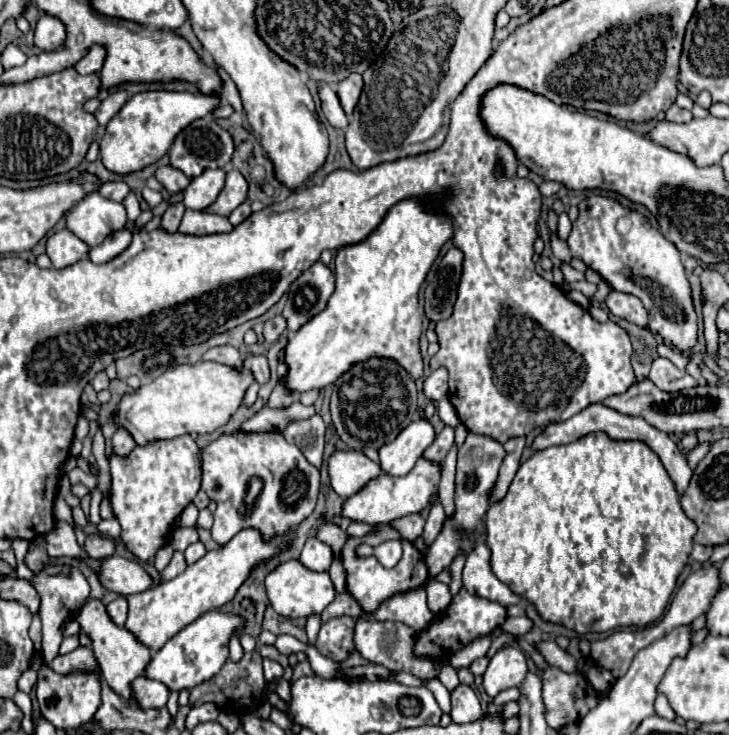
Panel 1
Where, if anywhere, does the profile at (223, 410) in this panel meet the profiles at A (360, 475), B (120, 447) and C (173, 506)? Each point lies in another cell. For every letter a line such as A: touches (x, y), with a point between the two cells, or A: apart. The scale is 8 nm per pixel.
A: apart
B: touches (129, 433)
C: touches (168, 438)

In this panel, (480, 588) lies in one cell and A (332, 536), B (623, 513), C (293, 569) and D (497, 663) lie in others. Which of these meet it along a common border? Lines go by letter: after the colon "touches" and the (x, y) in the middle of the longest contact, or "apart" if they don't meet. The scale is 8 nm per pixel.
A: apart
B: touches (494, 573)
C: apart
D: apart

